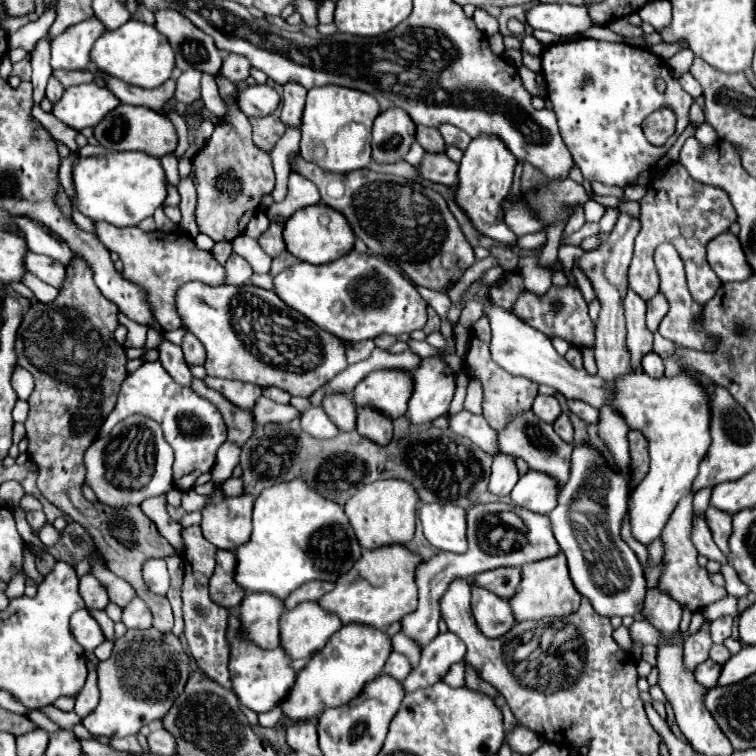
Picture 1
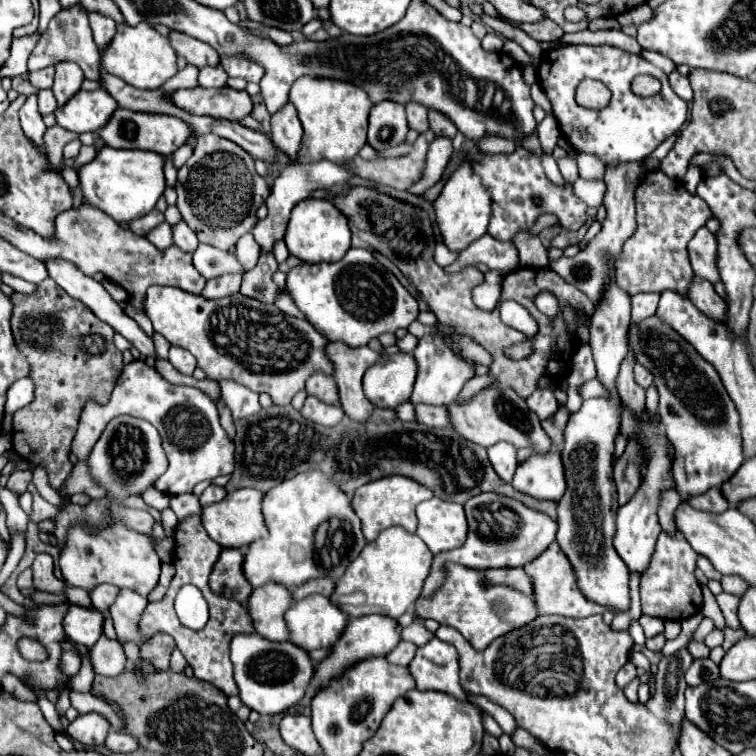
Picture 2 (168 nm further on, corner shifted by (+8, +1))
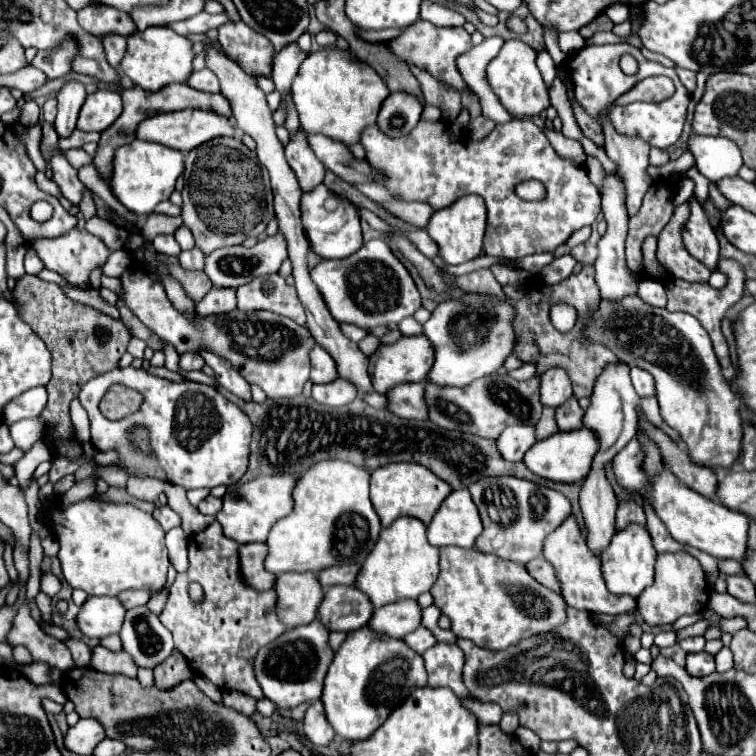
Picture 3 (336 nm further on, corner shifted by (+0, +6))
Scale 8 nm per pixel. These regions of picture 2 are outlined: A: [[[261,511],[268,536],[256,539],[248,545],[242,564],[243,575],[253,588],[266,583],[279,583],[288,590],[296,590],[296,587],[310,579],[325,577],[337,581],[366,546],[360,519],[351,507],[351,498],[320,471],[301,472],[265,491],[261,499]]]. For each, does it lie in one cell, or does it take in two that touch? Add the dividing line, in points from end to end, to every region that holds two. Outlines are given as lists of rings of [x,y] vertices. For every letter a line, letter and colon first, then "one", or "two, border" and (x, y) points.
A: one

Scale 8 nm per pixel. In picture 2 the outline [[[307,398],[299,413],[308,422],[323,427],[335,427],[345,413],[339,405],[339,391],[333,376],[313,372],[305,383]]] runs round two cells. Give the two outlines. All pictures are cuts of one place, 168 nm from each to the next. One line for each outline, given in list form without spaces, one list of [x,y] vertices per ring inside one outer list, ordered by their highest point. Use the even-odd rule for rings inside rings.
[[[313,372],[305,383],[307,396],[316,397],[327,405],[339,405],[339,391],[333,376],[324,372]]]
[[[307,396],[299,413],[308,422],[319,424],[323,427],[335,427],[345,416],[342,406],[327,405],[312,396]]]

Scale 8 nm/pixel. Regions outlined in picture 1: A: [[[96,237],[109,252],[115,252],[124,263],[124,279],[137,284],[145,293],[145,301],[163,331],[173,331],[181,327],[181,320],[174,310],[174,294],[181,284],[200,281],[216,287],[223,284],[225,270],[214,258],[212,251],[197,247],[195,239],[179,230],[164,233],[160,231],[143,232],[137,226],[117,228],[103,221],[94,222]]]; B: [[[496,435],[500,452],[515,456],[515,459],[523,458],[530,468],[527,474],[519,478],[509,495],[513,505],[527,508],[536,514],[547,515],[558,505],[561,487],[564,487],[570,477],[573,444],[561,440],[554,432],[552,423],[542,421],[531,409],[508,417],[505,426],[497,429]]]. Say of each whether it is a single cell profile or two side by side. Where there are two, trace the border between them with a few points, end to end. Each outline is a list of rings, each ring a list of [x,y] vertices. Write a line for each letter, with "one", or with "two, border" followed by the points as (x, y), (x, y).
A: one
B: two, border (530, 469), (543, 471), (551, 475), (560, 487)

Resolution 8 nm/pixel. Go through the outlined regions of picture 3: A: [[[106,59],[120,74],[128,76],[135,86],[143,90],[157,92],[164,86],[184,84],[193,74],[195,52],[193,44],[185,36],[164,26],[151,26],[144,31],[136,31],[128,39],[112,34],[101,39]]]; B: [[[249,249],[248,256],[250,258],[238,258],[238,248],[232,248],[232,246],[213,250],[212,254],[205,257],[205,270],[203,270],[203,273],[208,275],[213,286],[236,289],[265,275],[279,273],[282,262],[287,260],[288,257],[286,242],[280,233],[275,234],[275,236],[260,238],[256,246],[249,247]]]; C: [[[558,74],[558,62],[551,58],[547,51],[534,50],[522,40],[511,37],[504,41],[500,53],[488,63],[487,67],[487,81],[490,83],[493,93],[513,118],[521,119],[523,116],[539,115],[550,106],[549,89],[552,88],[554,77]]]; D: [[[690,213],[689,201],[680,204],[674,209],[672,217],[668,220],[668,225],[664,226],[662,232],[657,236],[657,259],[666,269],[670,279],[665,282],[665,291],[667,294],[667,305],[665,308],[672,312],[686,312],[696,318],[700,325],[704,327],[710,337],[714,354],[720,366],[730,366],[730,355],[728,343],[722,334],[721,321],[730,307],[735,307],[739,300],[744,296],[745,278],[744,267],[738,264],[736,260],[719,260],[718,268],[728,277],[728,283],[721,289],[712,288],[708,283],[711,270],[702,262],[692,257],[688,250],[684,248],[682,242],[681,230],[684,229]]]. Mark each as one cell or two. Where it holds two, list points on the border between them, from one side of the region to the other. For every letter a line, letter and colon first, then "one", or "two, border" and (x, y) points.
A: two, border (127, 39), (123, 58), (117, 68)
B: one
C: two, border (537, 51), (536, 65), (543, 83), (548, 89)
D: two, border (670, 277), (673, 276), (688, 281), (707, 282)

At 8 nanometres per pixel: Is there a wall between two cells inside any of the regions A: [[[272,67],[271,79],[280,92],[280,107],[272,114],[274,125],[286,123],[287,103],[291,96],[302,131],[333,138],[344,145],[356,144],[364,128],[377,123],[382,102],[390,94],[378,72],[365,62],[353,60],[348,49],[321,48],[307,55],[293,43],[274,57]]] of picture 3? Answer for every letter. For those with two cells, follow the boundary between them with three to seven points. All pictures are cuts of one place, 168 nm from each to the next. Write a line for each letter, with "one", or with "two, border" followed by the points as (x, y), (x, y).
A: two, border (306, 54), (291, 81), (291, 95)

